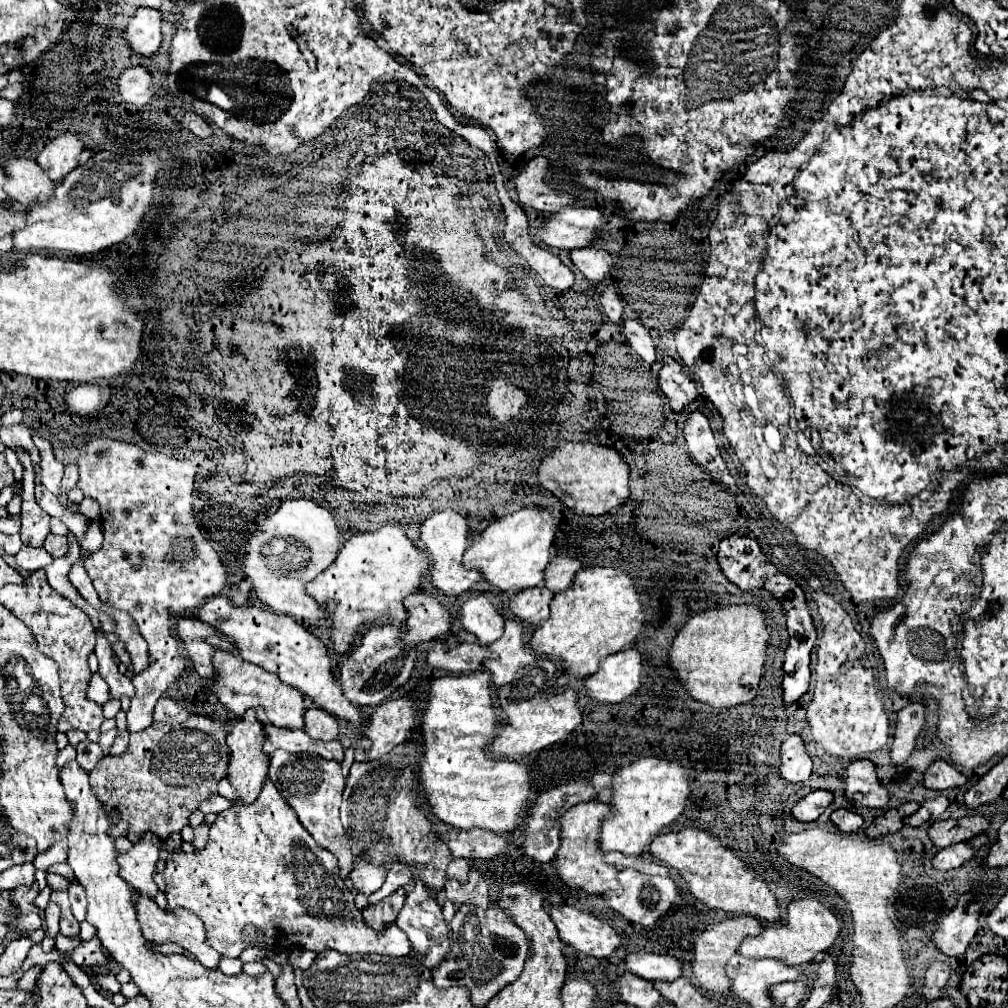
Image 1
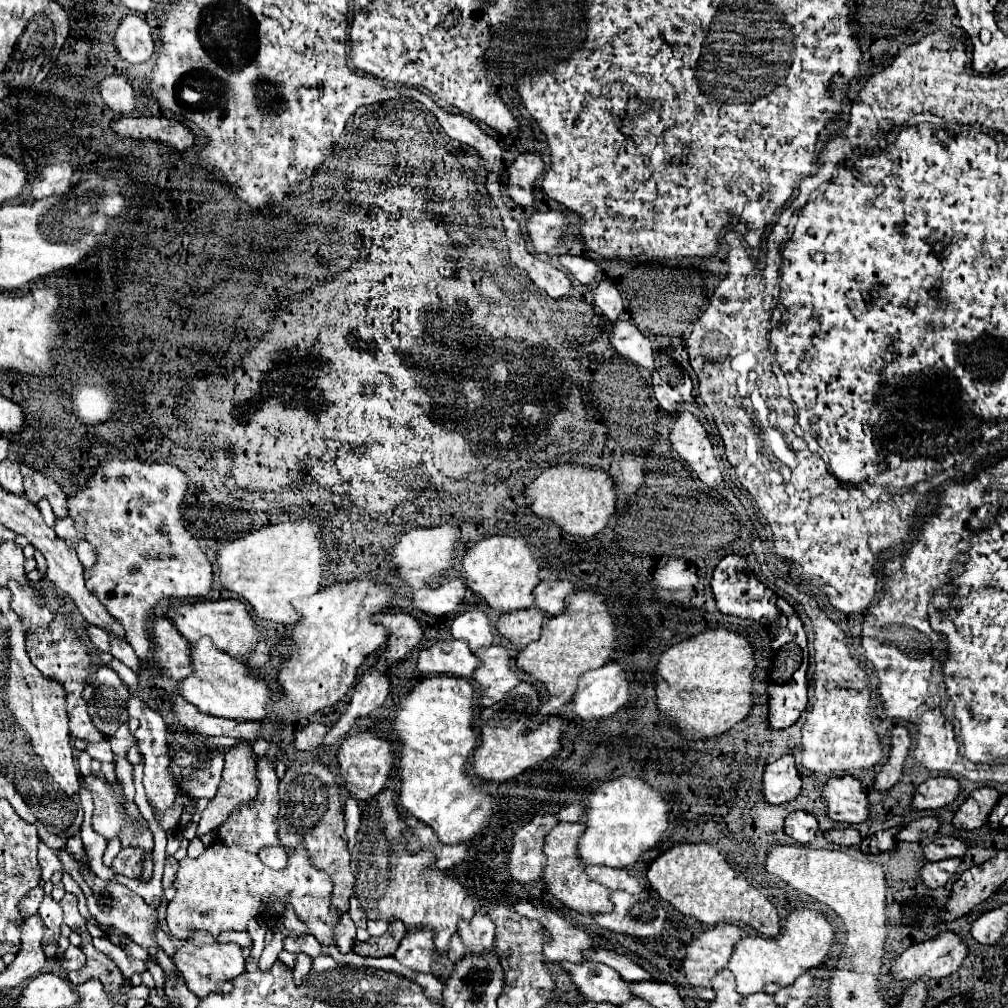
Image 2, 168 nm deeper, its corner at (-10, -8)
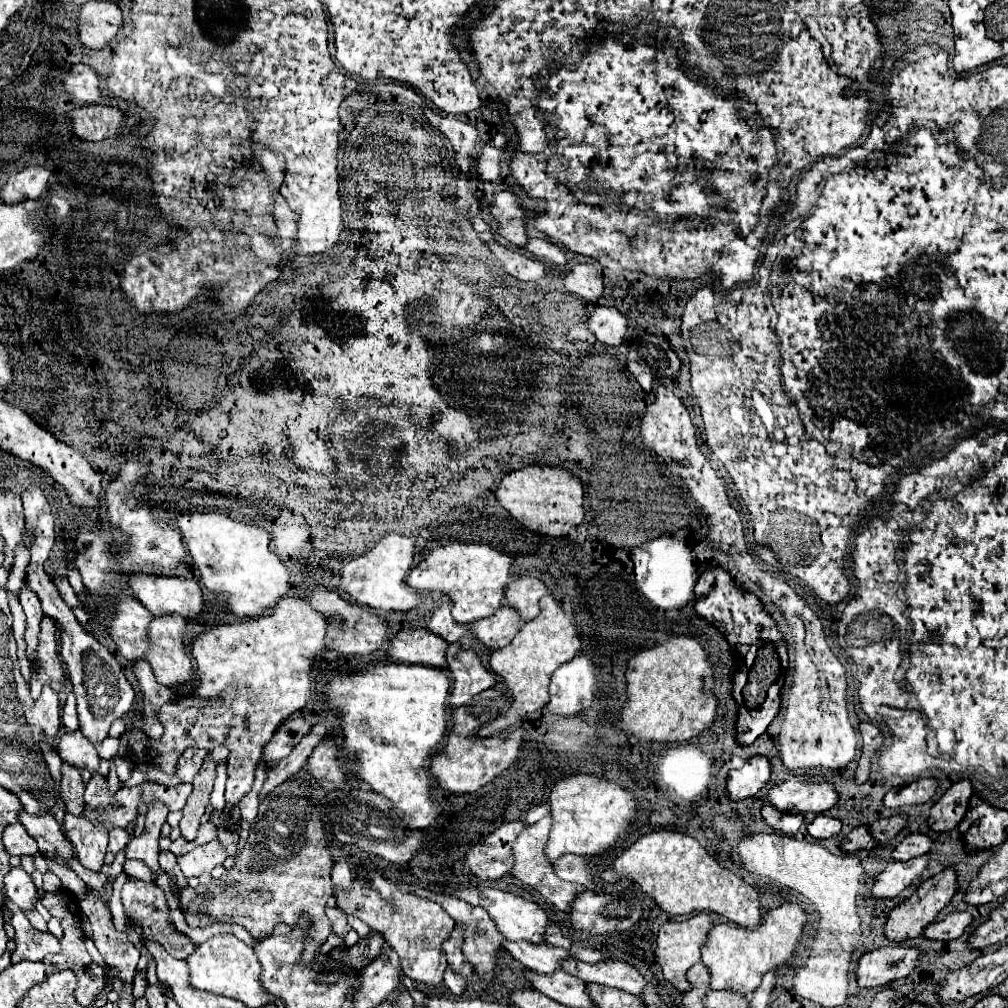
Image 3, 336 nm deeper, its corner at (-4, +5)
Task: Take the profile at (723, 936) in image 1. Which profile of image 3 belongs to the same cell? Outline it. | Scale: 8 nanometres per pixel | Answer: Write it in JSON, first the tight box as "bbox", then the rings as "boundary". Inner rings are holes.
{"bbox":[656,913,712,993],"boundary":[[[698,913],[684,921],[668,921],[660,927],[656,937],[656,963],[660,965],[662,977],[674,985],[680,993],[686,993],[690,989],[686,981],[686,971],[700,961],[700,947],[706,941],[706,933],[712,927],[712,919],[708,913]]]}

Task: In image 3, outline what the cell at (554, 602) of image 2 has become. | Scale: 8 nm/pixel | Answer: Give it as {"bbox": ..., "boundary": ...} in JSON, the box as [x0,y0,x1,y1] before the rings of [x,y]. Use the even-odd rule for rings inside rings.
{"bbox":[504,577,548,623],"boundary":[[[518,577],[510,581],[508,589],[504,591],[504,605],[518,611],[522,623],[534,619],[540,613],[538,601],[548,593],[546,585],[534,577]]]}

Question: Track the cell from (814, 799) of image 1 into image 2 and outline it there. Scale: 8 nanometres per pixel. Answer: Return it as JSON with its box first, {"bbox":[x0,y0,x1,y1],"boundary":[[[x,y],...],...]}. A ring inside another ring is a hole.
{"bbox":[784,810,818,844],"boundary":[[[798,810],[788,814],[788,818],[784,820],[784,830],[790,838],[794,838],[800,844],[808,844],[816,838],[818,832],[818,820],[814,814]]]}

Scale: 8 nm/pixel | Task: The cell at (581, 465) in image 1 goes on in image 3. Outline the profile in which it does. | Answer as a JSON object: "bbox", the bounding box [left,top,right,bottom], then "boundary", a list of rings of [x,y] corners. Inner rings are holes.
{"bbox":[496,465,584,537],"boundary":[[[528,465],[508,473],[496,489],[496,501],[530,533],[546,537],[564,537],[584,519],[584,487],[576,477],[560,467]]]}

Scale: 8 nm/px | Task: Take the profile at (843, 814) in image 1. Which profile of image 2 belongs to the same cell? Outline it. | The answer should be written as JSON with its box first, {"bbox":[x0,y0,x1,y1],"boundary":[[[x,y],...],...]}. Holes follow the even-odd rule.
{"bbox":[824,828,862,846],"boundary":[[[832,828],[832,830],[826,830],[824,836],[828,842],[834,842],[838,846],[854,846],[854,844],[860,844],[862,840],[860,832],[854,828]]]}

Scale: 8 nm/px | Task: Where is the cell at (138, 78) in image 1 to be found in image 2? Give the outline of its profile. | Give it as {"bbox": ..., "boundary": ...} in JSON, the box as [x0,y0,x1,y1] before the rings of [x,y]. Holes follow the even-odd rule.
{"bbox":[100,76,138,116],"boundary":[[[108,76],[100,86],[106,106],[122,116],[130,116],[138,110],[138,94],[134,84],[126,76]]]}

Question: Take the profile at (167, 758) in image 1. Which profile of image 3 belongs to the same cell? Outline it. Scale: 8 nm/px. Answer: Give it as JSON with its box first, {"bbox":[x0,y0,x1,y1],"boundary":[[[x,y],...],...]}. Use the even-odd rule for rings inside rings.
{"bbox":[62,763,84,815],"boundary":[[[62,763],[62,801],[66,811],[72,815],[80,815],[84,811],[84,787],[80,771],[68,763]]]}

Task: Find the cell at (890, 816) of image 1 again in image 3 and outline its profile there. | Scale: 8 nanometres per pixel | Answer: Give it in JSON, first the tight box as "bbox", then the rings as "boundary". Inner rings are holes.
{"bbox":[840,825,876,853],"boundary":[[[860,825],[860,827],[852,829],[852,831],[848,833],[848,837],[846,837],[846,839],[842,839],[840,847],[842,847],[844,851],[848,851],[848,853],[862,851],[862,849],[870,851],[870,849],[874,849],[874,847],[876,847],[876,841],[872,839],[872,835],[870,835],[868,827],[866,827],[866,825]]]}

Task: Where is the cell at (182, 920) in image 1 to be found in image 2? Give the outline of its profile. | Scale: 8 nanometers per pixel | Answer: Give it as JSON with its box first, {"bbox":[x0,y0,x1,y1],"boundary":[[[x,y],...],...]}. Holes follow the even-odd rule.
{"bbox":[172,942,246,998],"boundary":[[[212,942],[212,944],[200,944],[200,946],[182,946],[182,948],[178,948],[174,952],[172,960],[178,966],[180,974],[184,976],[184,980],[188,982],[188,988],[200,998],[210,994],[210,992],[228,990],[226,984],[218,984],[218,982],[232,980],[232,978],[236,978],[238,974],[242,974],[246,970],[242,948],[238,944],[234,944],[234,942],[228,942],[228,944]]]}

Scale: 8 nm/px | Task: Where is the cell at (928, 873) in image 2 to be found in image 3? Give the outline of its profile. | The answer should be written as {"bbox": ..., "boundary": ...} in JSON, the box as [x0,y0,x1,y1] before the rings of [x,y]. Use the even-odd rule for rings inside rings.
{"bbox":[870,855,928,899],"boundary":[[[928,855],[914,857],[904,863],[890,863],[874,881],[870,897],[874,899],[894,899],[900,895],[914,879],[922,875],[928,865]]]}

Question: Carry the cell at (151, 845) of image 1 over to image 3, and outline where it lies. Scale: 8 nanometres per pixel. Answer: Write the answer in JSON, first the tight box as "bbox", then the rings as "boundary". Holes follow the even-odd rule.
{"bbox":[108,827,130,853],"boundary":[[[116,827],[116,829],[112,829],[112,831],[110,831],[108,851],[110,851],[110,853],[118,853],[120,849],[124,849],[124,847],[126,847],[126,843],[128,843],[128,841],[130,841],[130,835],[126,833],[126,829]]]}

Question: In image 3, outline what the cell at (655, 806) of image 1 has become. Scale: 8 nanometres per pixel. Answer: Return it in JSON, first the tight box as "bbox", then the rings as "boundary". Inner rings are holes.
{"bbox":[544,773,638,861],"boundary":[[[582,773],[556,781],[546,805],[552,815],[552,829],[544,847],[544,855],[550,861],[556,861],[566,853],[584,857],[602,853],[626,833],[626,829],[630,827],[630,819],[638,809],[636,799],[632,799],[632,795],[620,785]]]}

